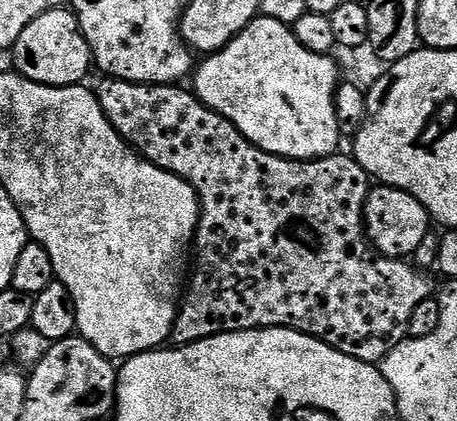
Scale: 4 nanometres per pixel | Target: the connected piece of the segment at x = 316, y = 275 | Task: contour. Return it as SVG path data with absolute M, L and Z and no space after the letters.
M106 77L105 82L95 86L95 93L103 112L109 118L109 122L121 137L148 162L153 162L161 170L171 172L179 176L191 188L201 200L201 221L197 223L195 235L195 250L197 246L197 266L205 278L197 278L188 283L187 293L180 303L177 319L173 325L174 347L195 344L204 338L210 338L216 334L233 334L237 330L270 330L271 328L283 328L284 330L298 330L312 338L318 338L323 344L343 352L343 356L351 356L355 360L363 360L380 364L380 362L392 352L401 342L405 341L411 324L411 312L415 312L418 304L423 304L431 296L429 290L429 277L426 271L419 270L412 261L403 258L388 258L374 248L365 233L365 205L369 199L371 179L367 171L357 163L356 158L349 152L329 154L326 158L314 158L312 160L298 160L296 158L280 158L277 154L269 154L266 150L260 150L254 142L248 142L241 135L239 128L231 124L223 115L214 112L210 106L202 104L192 89L180 90L177 84L167 86L145 86L142 82L128 82L122 78Z

